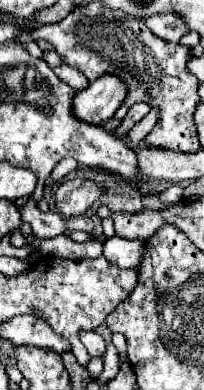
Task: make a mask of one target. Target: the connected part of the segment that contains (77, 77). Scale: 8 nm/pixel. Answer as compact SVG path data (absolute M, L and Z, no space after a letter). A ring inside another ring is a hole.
M66 64L56 66L54 72L58 74L58 78L60 78L62 82L70 84L74 90L82 90L82 88L86 88L89 84L89 80L82 74L82 72L78 72L78 70L74 70L74 68L66 66ZM56 70L58 70L58 72L56 72Z

